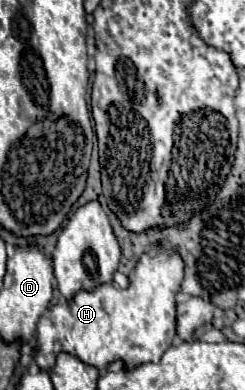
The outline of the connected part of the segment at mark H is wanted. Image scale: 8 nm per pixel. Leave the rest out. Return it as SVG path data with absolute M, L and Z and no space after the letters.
M160 241L152 243L134 267L134 275L128 277L130 285L126 289L116 287L114 283L98 285L92 291L80 291L70 301L52 305L38 321L36 327L36 363L40 369L50 371L54 365L54 357L60 351L72 353L80 357L84 363L94 365L98 369L106 369L116 359L122 359L128 367L136 367L142 363L160 361L164 351L172 345L176 337L176 293L180 291L180 283L184 279L184 261L176 249L166 249Z

